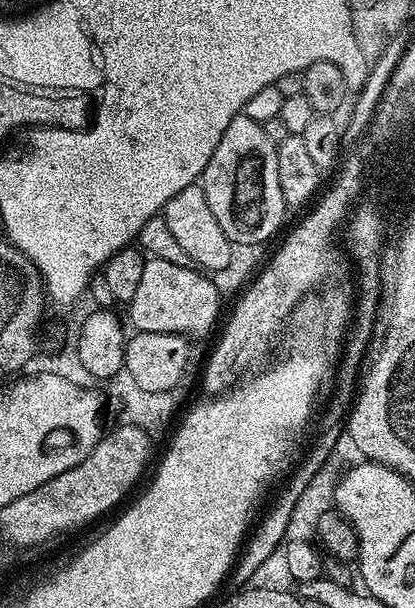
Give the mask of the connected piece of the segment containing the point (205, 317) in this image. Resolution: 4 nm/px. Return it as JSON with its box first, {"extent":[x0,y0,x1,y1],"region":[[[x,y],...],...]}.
{"extent":[126,258,220,339],"region":[[[148,258],[134,300],[126,306],[135,329],[191,336],[193,339],[202,337],[220,314],[220,290],[208,278],[211,277],[207,273],[192,266],[179,267],[169,261]]]}

